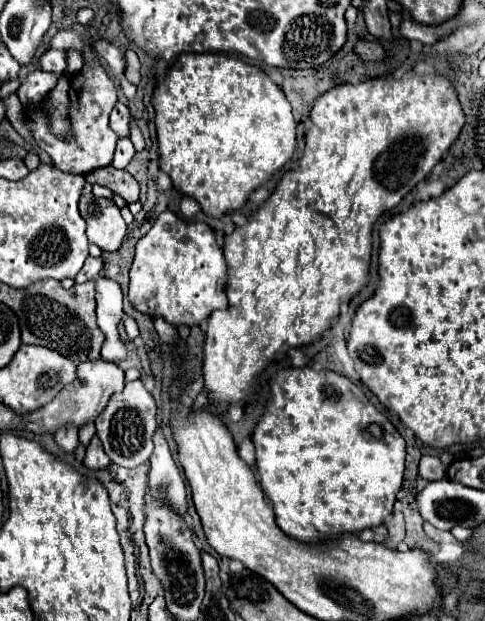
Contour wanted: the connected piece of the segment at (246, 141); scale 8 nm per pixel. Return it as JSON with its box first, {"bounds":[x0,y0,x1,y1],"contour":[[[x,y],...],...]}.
{"bounds":[153,52,295,217],"contour":[[[220,52],[205,53],[182,53],[177,57],[177,61],[167,69],[167,75],[161,83],[157,83],[155,91],[153,91],[153,107],[155,107],[155,129],[157,129],[157,143],[159,143],[159,157],[161,157],[161,169],[171,177],[173,185],[177,189],[181,189],[185,195],[193,197],[199,201],[201,209],[207,215],[213,217],[221,217],[227,211],[237,211],[245,205],[247,195],[257,189],[259,185],[263,185],[267,179],[271,179],[271,175],[275,171],[279,171],[295,153],[295,119],[291,113],[291,105],[285,97],[285,93],[281,91],[279,85],[275,85],[267,73],[263,69],[257,69],[235,56],[227,55]]]}

